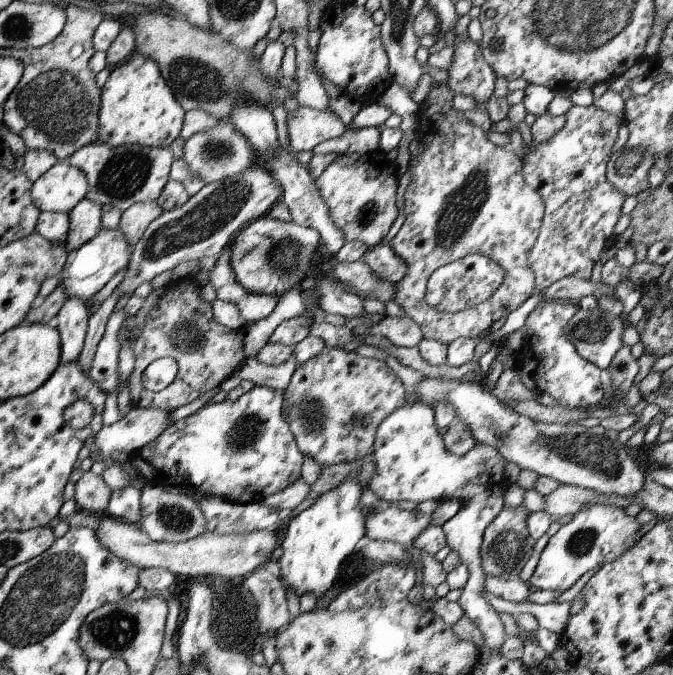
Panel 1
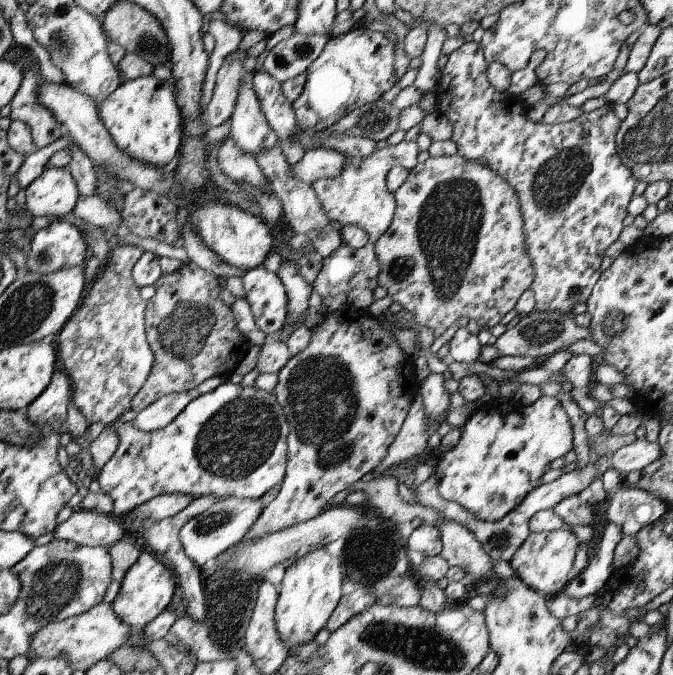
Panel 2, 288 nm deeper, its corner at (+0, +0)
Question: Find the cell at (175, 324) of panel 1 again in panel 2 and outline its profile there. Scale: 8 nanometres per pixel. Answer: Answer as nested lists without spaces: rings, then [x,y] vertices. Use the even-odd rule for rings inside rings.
[[[183,264],[153,284],[155,294],[145,308],[145,332],[155,360],[149,378],[131,400],[131,410],[139,414],[163,396],[187,392],[215,376],[227,378],[245,358],[251,344],[237,332],[231,310],[219,300],[221,286],[215,274],[197,264]]]

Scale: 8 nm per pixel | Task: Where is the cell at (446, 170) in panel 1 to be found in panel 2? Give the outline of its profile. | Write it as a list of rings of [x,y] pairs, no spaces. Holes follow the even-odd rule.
[[[461,154],[441,156],[441,158],[427,158],[425,162],[421,162],[415,168],[409,170],[407,180],[397,188],[397,192],[393,196],[395,196],[393,220],[391,220],[389,228],[385,230],[385,234],[373,244],[375,246],[375,258],[379,262],[379,276],[377,276],[377,292],[379,294],[391,296],[393,302],[397,302],[403,310],[411,312],[419,326],[427,326],[429,330],[435,330],[435,338],[439,338],[459,318],[469,318],[469,320],[477,322],[479,328],[485,328],[485,326],[491,328],[491,326],[499,324],[499,320],[509,310],[521,306],[519,296],[525,290],[529,290],[535,274],[533,274],[531,258],[527,256],[527,244],[525,244],[525,232],[523,232],[523,218],[521,218],[519,200],[515,196],[515,190],[499,174],[495,174],[491,168],[487,168],[487,166],[475,162],[475,160],[463,158]]]

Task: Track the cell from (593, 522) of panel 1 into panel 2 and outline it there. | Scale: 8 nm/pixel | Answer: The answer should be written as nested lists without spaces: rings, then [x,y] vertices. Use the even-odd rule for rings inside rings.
[[[559,528],[559,530],[553,530],[549,534],[531,532],[527,536],[527,540],[515,550],[515,556],[511,556],[509,566],[527,588],[531,588],[531,590],[543,594],[547,600],[551,600],[553,596],[563,592],[567,588],[567,584],[569,584],[567,574],[569,574],[569,570],[573,566],[577,546],[579,544],[577,544],[571,530]]]

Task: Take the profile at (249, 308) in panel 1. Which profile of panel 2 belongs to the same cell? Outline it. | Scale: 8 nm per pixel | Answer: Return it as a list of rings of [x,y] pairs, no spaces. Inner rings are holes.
[[[259,266],[259,268],[247,270],[241,282],[245,290],[245,300],[251,308],[257,330],[261,330],[265,336],[269,332],[279,334],[289,316],[287,292],[279,276]]]

